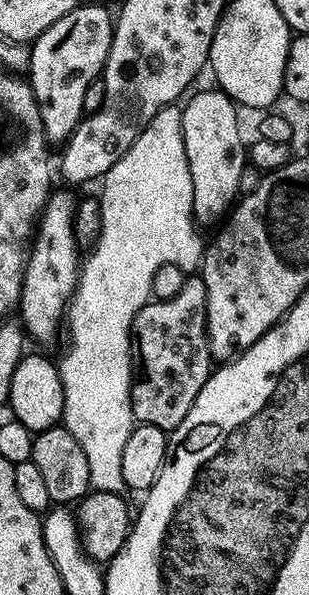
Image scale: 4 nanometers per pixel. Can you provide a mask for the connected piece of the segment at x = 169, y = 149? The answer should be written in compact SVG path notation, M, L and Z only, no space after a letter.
M176 105L164 106L151 120L151 124L147 124L145 131L135 140L135 144L131 144L129 151L105 174L103 179L105 187L102 188L101 194L99 193L101 215L103 216L101 231L97 237L97 242L88 251L89 259L86 257L80 267L77 289L68 302L67 324L69 320L70 346L66 348L65 355L59 358L59 369L63 380L63 396L65 397L63 425L70 430L71 434L79 442L80 447L83 448L83 453L87 458L87 465L90 469L89 485L93 490L106 490L107 492L119 494L126 489L125 481L123 480L123 448L127 444L127 436L131 436L135 425L133 409L131 408L131 396L129 395L129 385L133 382L133 364L129 356L129 329L133 323L133 317L144 308L146 302L150 301L153 292L151 280L155 280L155 272L157 269L163 268L163 264L175 264L186 272L193 272L200 267L203 261L203 241L201 242L200 236L197 235L199 230L195 225L193 216L192 180L191 172L188 171L187 156L184 154L181 113L182 111Z

